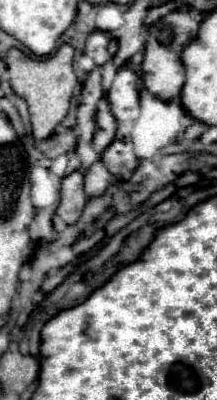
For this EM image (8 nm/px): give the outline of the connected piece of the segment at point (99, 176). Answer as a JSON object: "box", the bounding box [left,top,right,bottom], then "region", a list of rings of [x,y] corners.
{"box":[85,161,113,199],"region":[[[101,161],[93,163],[89,167],[89,171],[85,173],[85,193],[89,199],[101,197],[111,183],[113,183],[113,175],[105,169],[105,165]]]}

